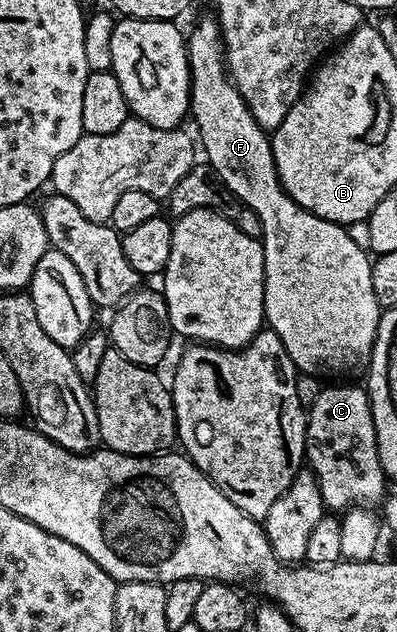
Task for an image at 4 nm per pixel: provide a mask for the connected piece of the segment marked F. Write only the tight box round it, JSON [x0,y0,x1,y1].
[186,18,381,378]

